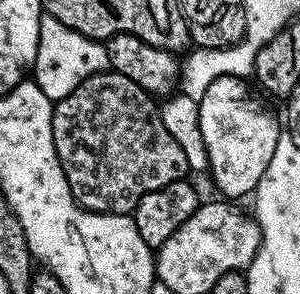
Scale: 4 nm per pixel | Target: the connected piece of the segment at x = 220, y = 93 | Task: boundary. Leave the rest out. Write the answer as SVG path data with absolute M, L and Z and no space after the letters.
M219 74L218 79L212 81L212 85L208 86L207 92L204 93L202 100L198 101L198 112L200 113L200 133L204 137L204 149L206 150L206 157L210 162L208 168L208 175L214 178L214 183L226 195L246 195L249 196L255 190L260 181L260 177L264 177L264 169L268 169L268 161L272 161L272 153L276 153L276 141L280 134L280 119L273 115L256 96L250 92L250 87L242 79L237 79L234 75Z

